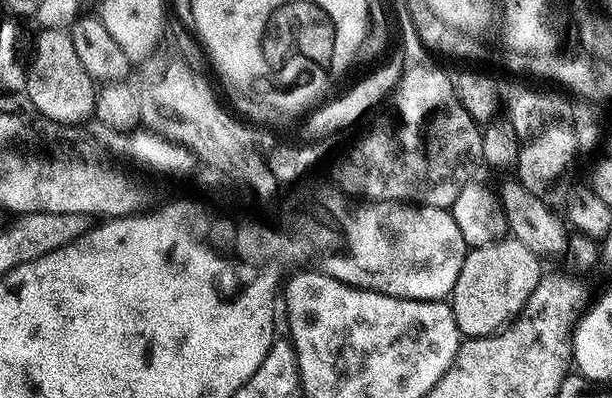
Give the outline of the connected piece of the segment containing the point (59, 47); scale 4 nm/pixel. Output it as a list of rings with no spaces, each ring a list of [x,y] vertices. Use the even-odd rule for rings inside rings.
[[[42,28],[38,33],[37,42],[33,45],[33,62],[30,60],[27,65],[24,96],[42,117],[58,125],[80,126],[87,122],[88,117],[94,116],[98,86],[79,61],[72,32],[64,28]]]

